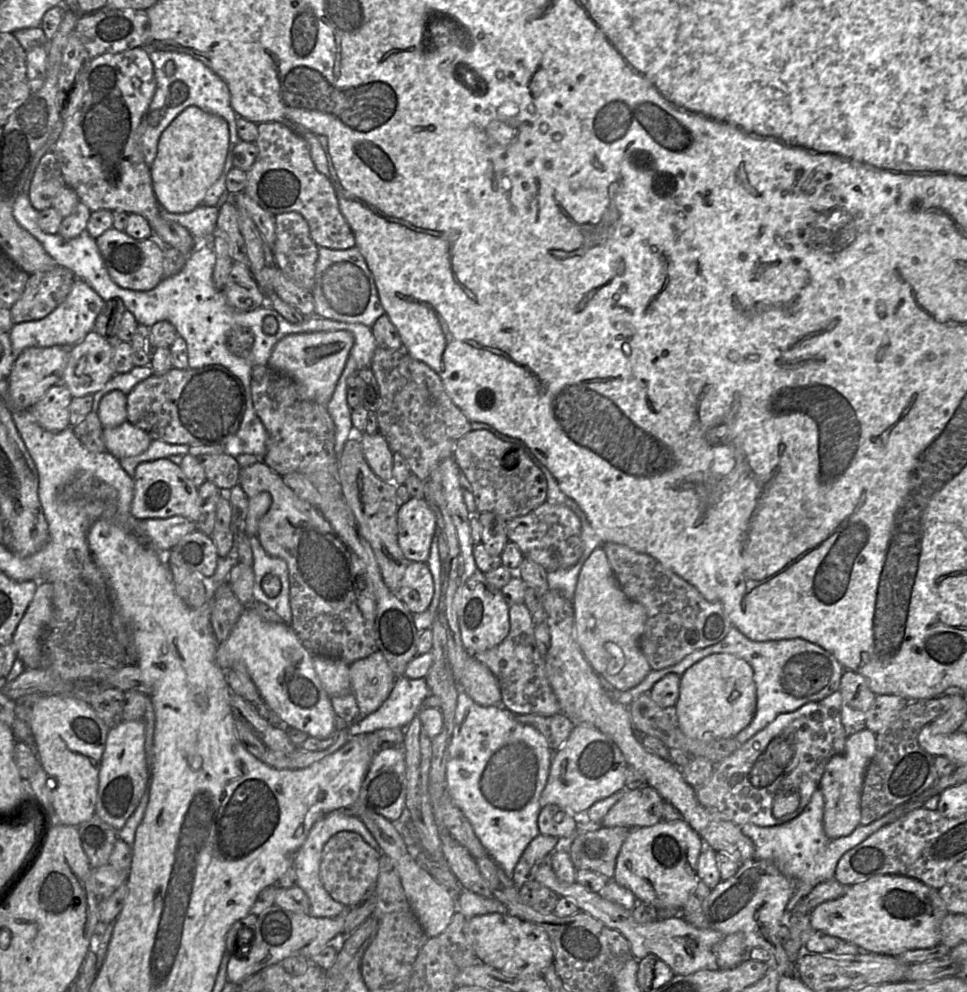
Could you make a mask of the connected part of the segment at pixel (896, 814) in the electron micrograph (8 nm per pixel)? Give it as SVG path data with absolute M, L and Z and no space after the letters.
M820 789L811 796L809 803L796 818L781 825L761 827L754 824L741 826L742 833L754 844L755 858L772 862L778 870L794 885L794 893L786 905L786 914L806 897L818 884L834 878L835 870L840 858L850 849L863 842L882 826L899 819L908 809L924 804L930 798L923 796L919 800L909 800L897 806L881 818L868 825L859 825L849 835L831 839L823 829L824 797Z

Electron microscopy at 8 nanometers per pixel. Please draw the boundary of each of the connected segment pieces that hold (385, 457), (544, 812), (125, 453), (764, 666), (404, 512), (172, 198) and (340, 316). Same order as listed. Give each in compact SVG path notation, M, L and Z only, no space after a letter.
M379 432L357 434L365 460L371 470L384 482L393 482L393 452L387 440Z
M545 805L538 816L538 829L541 835L558 839L576 837L575 816L557 805Z
M128 421L117 427L104 428L103 436L106 451L119 460L145 452L152 442L144 430Z
M732 626L719 643L696 650L673 666L661 670L651 670L639 685L630 690L616 690L603 679L602 684L616 702L628 707L640 694L649 693L652 687L667 674L674 673L681 677L688 668L715 653L733 654L746 661L753 669L756 686L756 711L749 725L734 737L738 745L748 741L778 716L794 712L809 702L820 701L839 690L840 680L845 671L831 653L806 639L754 641Z
M411 498L397 513L398 543L410 562L426 562L436 531L436 515L424 498Z
M197 106L180 113L161 134L151 166L153 190L161 207L184 214L202 205L208 189L223 171L228 147L229 128L225 119Z
M356 246L349 249L318 248L312 295L315 301L314 314L327 319L371 328L385 314L372 272Z

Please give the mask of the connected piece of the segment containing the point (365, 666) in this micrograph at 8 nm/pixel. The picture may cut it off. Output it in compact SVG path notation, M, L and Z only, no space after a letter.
M380 651L350 664L349 675L352 692L362 716L367 716L382 706L397 679Z

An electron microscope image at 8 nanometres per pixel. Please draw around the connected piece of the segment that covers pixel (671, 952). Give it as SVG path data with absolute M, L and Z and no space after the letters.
M548 855L535 873L535 880L546 886L560 897L569 898L581 912L585 912L601 921L607 927L619 931L629 942L631 952L637 960L653 954L665 962L674 975L689 975L700 970L718 970L716 957L712 951L724 935L712 929L699 929L690 925L681 915L666 920L640 924L629 911L619 904L602 898L598 893L591 892L584 886L560 881L552 868L552 857Z

